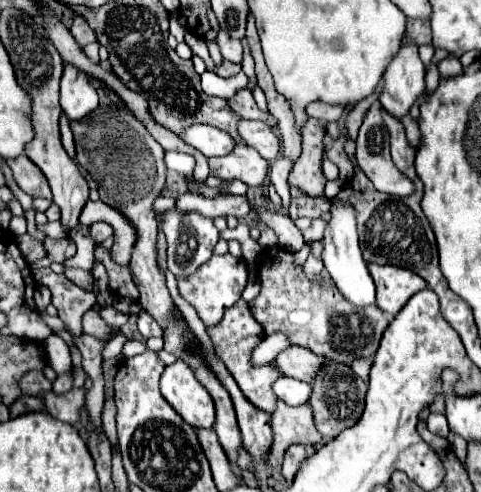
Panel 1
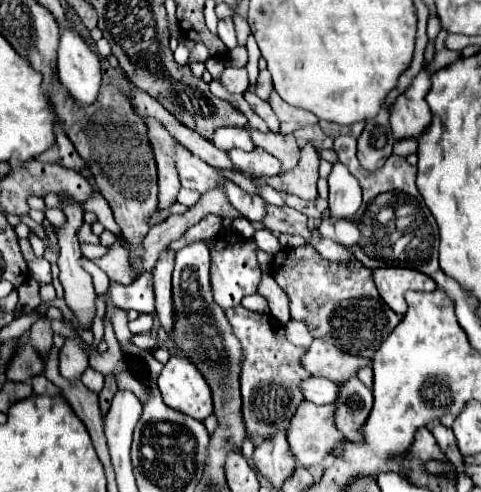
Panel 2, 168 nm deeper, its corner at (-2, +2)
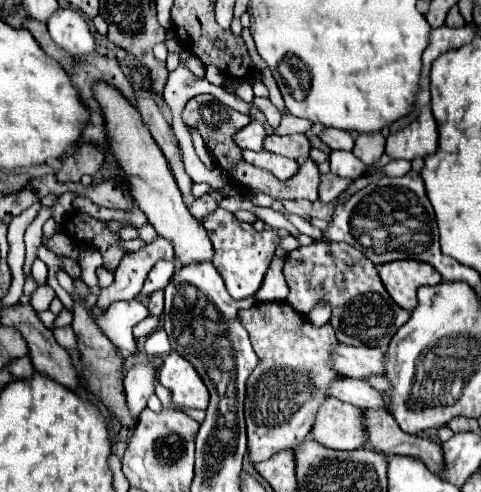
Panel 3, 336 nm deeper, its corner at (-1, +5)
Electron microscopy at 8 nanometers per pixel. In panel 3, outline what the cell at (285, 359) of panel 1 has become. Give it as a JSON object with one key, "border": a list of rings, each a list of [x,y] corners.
{"border":[[[340,344],[332,354],[332,364],[340,376],[348,378],[370,378],[384,374],[386,354],[380,348],[354,348]]]}

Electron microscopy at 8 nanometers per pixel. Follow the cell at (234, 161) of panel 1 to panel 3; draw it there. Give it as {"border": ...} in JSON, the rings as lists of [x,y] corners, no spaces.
{"border":[[[244,150],[244,160],[250,162],[250,164],[254,164],[254,166],[258,166],[258,168],[264,168],[264,170],[272,172],[278,180],[288,180],[288,178],[292,178],[292,176],[298,172],[298,168],[300,168],[300,164],[298,164],[296,160],[292,160],[292,158],[282,158],[282,156],[278,156],[278,154],[266,152],[266,150],[262,150],[262,152]]]}

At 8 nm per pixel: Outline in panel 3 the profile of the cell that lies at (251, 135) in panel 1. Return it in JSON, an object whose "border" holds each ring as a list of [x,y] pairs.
{"border":[[[270,134],[264,142],[264,148],[274,152],[274,154],[304,162],[308,158],[308,152],[310,152],[310,142],[308,142],[306,134],[292,134],[292,136]]]}

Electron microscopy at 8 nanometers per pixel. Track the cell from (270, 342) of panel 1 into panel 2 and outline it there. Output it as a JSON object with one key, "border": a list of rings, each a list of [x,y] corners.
{"border":[[[289,321],[285,325],[285,337],[297,347],[309,347],[311,341],[313,341],[311,333],[307,331],[307,327],[303,323],[299,323],[299,321]]]}

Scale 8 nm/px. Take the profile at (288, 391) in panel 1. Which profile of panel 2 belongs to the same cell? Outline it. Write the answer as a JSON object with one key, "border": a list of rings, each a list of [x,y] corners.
{"border":[[[309,377],[303,383],[299,383],[299,389],[303,391],[303,397],[311,403],[317,405],[325,405],[325,403],[333,403],[339,383],[333,383],[329,379],[323,377]]]}

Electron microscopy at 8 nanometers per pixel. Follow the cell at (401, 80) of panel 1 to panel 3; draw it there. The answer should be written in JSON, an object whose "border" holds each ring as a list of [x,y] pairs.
{"border":[[[424,110],[424,112],[418,114],[416,122],[410,122],[404,130],[388,136],[384,154],[388,154],[390,160],[408,160],[408,162],[412,162],[414,158],[426,158],[426,156],[434,154],[436,148],[438,148],[438,128],[436,128],[436,120],[434,120],[432,112]]]}

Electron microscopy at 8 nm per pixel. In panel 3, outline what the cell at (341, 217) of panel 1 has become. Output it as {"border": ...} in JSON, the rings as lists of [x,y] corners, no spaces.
{"border":[[[332,150],[330,166],[334,174],[342,178],[350,178],[350,180],[362,176],[366,170],[366,166],[352,152],[346,152],[346,150]]]}

